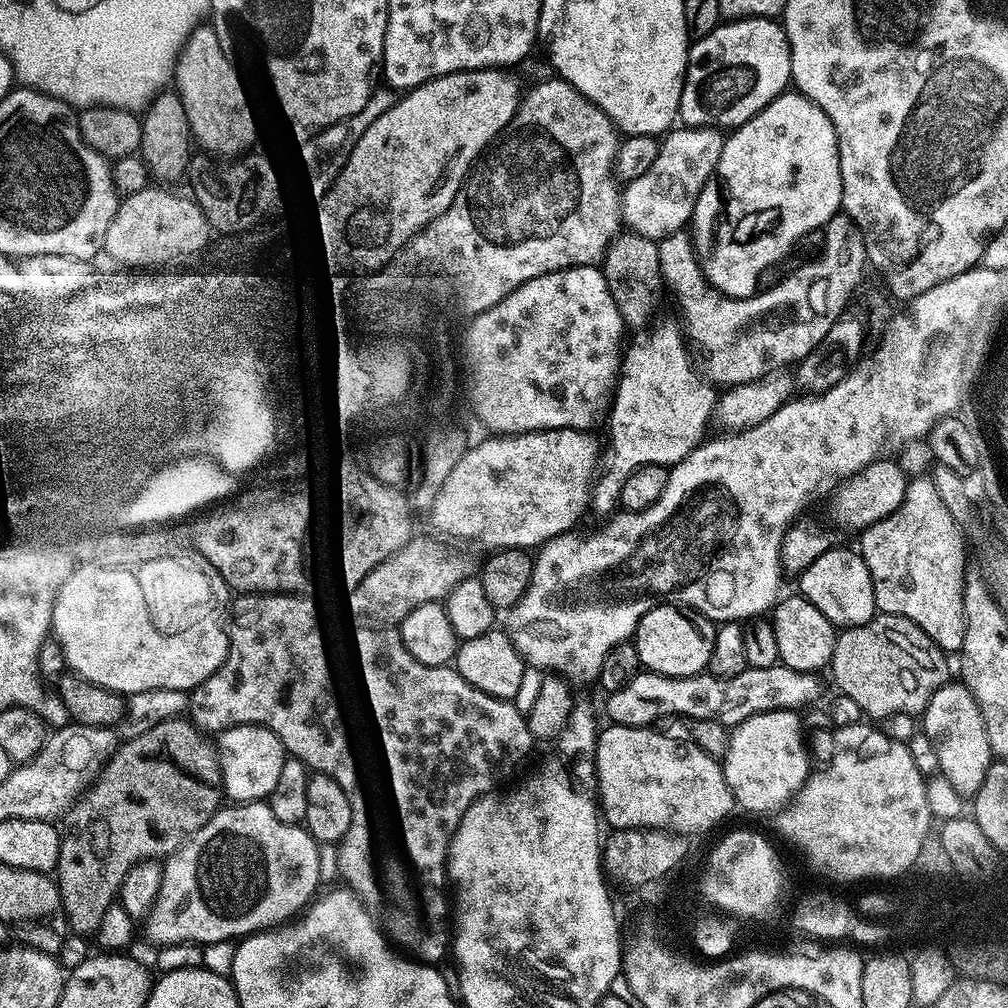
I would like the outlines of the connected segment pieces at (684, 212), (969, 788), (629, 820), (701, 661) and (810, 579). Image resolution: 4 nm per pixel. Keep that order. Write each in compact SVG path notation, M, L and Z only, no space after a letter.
M680 126L664 139L654 164L640 177L631 177L622 198L623 223L631 231L657 242L681 231L683 224L691 221L698 198L709 187L708 179L716 176L726 136L719 128Z
M946 682L932 695L922 713L922 730L934 742L938 753L939 775L945 776L965 798L975 797L986 778L986 770L992 764L994 753L990 738L986 738L986 726L978 702L963 682Z
M609 723L600 728L600 738L596 742L596 751L594 753L594 761L596 760L596 780L600 783L600 796L598 795L598 804L602 809L602 816L605 821L608 820L613 825L613 829L622 828L664 828L668 832L679 832L681 834L693 834L692 832L708 832L711 828L716 828L734 809L734 801L732 799L732 791L724 777L724 769L721 761L717 757L706 754L697 746L697 744L689 742L687 739L675 740L672 736L667 736L664 732L655 732L657 729L652 726L642 728L631 728L625 724Z
M659 604L638 622L634 643L643 667L663 676L698 676L707 669L717 625L687 606Z
M843 546L831 548L822 558L814 558L804 572L799 573L799 595L805 596L831 624L843 630L862 626L870 622L870 618L877 615L878 609L874 602L874 582L870 582L870 570L866 570L866 562L861 558L859 551Z

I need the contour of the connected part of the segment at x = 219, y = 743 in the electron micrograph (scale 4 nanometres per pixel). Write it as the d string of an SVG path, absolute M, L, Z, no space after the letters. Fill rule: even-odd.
M239 724L219 733L214 740L214 752L220 761L223 795L232 802L260 802L271 797L286 763L284 748L259 724Z

